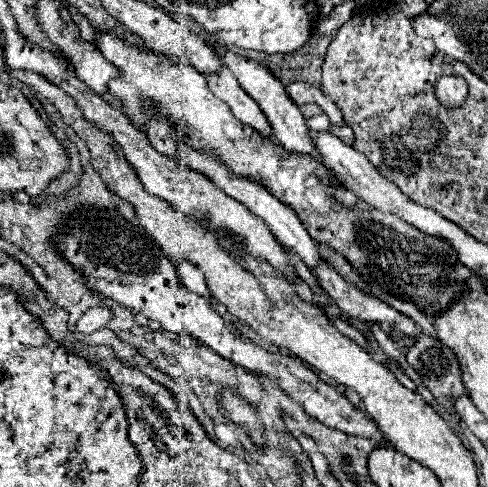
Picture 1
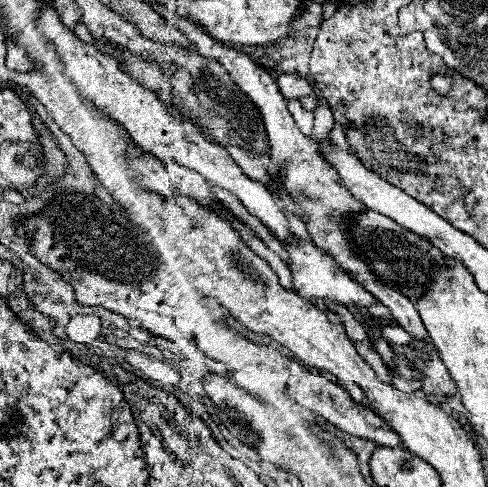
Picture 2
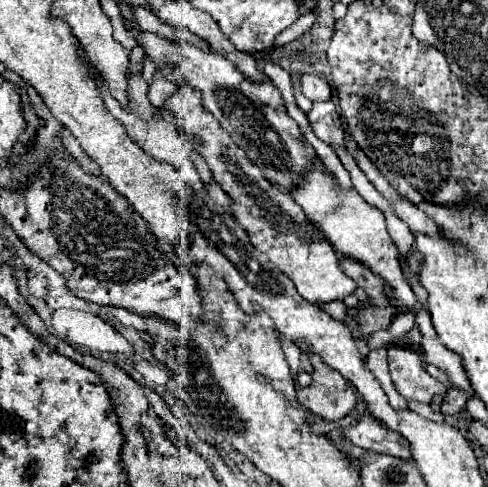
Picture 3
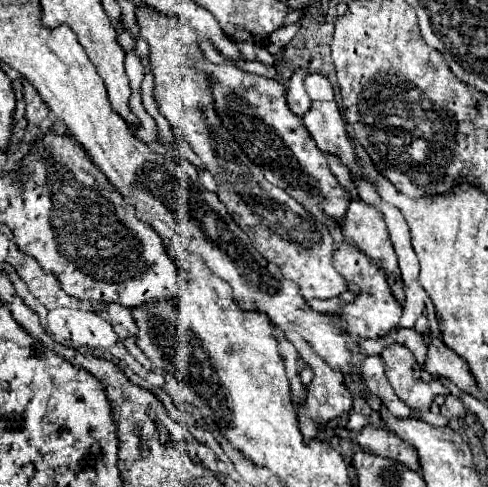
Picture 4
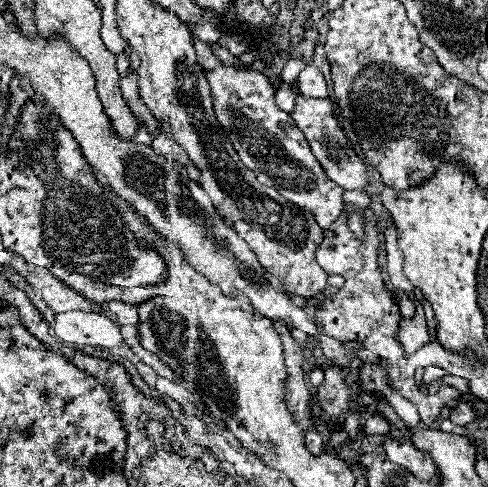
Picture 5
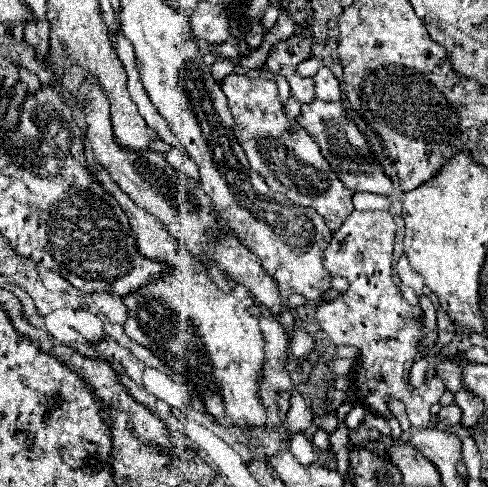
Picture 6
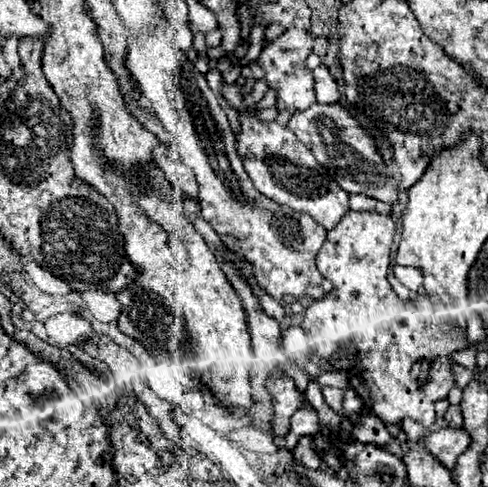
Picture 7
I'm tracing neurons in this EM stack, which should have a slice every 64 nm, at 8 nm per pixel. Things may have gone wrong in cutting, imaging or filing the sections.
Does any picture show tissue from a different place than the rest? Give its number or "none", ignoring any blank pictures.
none

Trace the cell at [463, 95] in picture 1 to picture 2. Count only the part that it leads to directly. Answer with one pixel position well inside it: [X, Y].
[442, 84]

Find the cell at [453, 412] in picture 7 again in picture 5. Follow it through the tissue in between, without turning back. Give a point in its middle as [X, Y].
[462, 415]

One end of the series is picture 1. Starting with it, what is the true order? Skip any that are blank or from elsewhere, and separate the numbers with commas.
1, 2, 3, 4, 5, 6, 7

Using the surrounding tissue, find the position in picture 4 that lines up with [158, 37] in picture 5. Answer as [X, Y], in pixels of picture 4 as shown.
[168, 40]

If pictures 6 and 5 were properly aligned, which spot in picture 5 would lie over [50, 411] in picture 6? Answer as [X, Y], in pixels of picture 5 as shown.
[60, 414]

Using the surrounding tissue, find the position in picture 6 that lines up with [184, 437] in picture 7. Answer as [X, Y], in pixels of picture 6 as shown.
[179, 439]

